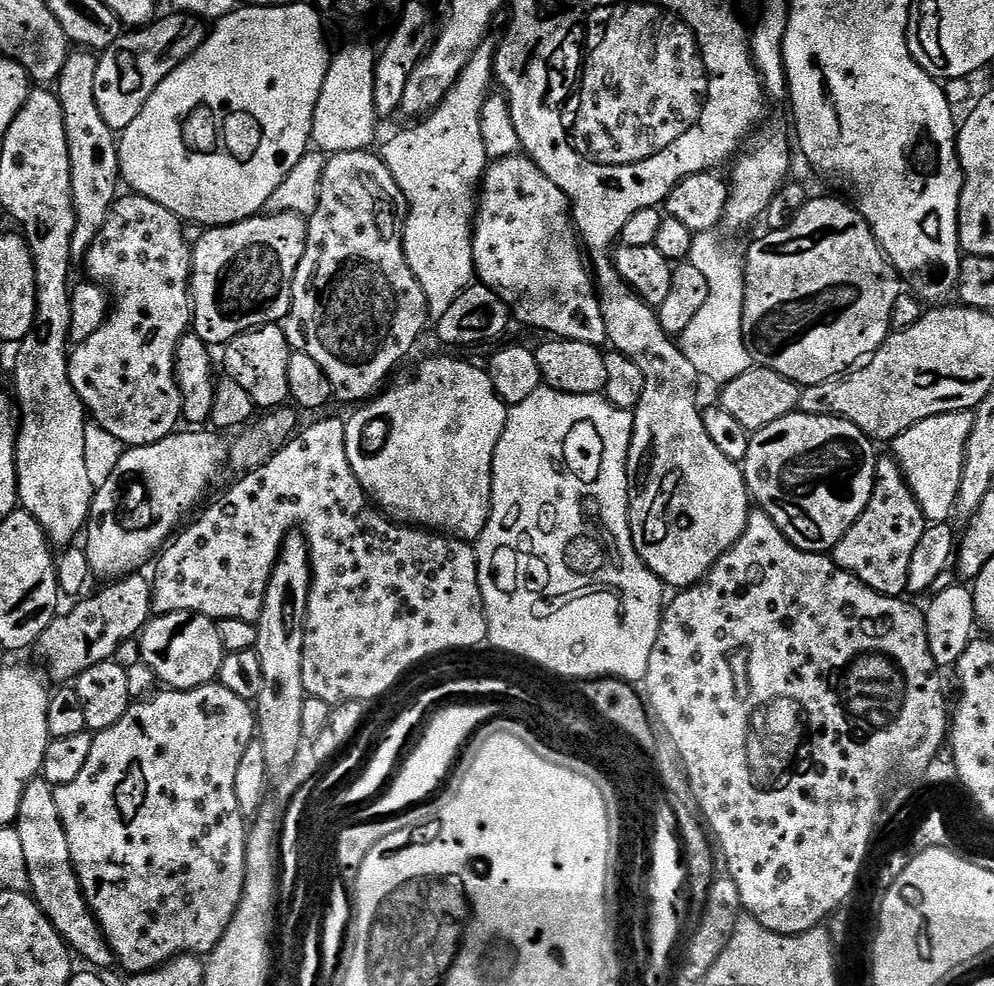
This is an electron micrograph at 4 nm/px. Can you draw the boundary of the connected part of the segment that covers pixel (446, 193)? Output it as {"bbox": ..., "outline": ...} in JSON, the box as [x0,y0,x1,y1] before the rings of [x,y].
{"bbox":[382,43,496,314],"outline":[[[495,43],[480,44],[442,103],[423,117],[417,128],[390,137],[382,151],[383,162],[404,195],[406,262],[426,294],[432,314],[450,310],[450,302],[474,283],[472,230],[478,189],[490,163],[482,142],[482,106],[490,95],[488,87],[494,84],[496,50]]]}

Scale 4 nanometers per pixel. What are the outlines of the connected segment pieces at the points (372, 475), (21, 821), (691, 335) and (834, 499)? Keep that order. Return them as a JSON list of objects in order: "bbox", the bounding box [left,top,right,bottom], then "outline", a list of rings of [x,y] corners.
[{"bbox":[344,356,509,542],"outline":[[[440,356],[437,360],[428,360],[416,372],[413,380],[392,388],[389,392],[381,391],[375,398],[361,403],[355,409],[352,417],[347,417],[344,429],[346,430],[346,458],[350,458],[350,466],[358,478],[358,482],[368,493],[369,497],[393,521],[403,522],[408,526],[419,526],[424,530],[431,530],[457,540],[475,542],[479,540],[486,522],[490,518],[492,509],[492,467],[494,466],[494,450],[502,438],[502,430],[506,430],[506,418],[509,405],[498,398],[491,378],[483,367],[475,368],[464,360],[451,360],[448,356]]]},{"bbox":[14,780,114,970],"outline":[[[31,780],[22,794],[22,806],[18,806],[14,827],[18,838],[22,838],[30,895],[56,927],[57,934],[63,938],[69,949],[77,957],[85,956],[92,963],[89,965],[105,970],[104,968],[113,966],[114,955],[108,941],[104,939],[96,915],[88,906],[88,899],[84,897],[80,879],[72,864],[70,842],[66,842],[66,830],[58,814],[58,802],[54,802],[55,793],[55,787],[47,780]]]},{"bbox":[678,231,754,382],"outline":[[[715,231],[693,235],[688,260],[694,266],[698,266],[702,274],[706,274],[708,293],[702,310],[694,314],[694,322],[690,322],[690,326],[686,326],[686,330],[680,333],[678,343],[685,358],[698,366],[701,377],[709,376],[712,380],[727,382],[753,367],[754,361],[748,350],[748,343],[744,341],[742,330],[744,256],[732,248],[727,248],[716,235]]]},{"bbox":[742,410,877,553],"outline":[[[799,410],[751,433],[751,438],[742,471],[755,507],[772,519],[774,526],[782,530],[795,548],[804,552],[831,553],[846,530],[850,530],[850,526],[854,526],[854,522],[866,510],[870,494],[874,494],[877,445],[869,440],[865,432],[858,430],[858,426],[840,416],[811,416]]]}]

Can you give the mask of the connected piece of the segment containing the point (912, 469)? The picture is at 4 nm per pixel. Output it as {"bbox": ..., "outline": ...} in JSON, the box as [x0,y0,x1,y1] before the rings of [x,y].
{"bbox":[891,412,975,524],"outline":[[[972,412],[938,414],[910,426],[910,430],[891,441],[891,455],[900,463],[910,490],[924,512],[925,521],[942,524],[953,519],[962,482],[966,442],[970,438],[974,420],[975,415]]]}

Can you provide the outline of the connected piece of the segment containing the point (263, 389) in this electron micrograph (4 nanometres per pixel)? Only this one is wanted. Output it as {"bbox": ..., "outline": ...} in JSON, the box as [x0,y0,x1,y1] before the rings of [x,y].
{"bbox":[223,324,293,410],"outline":[[[267,324],[253,332],[244,332],[234,338],[223,349],[224,368],[227,379],[233,380],[246,394],[250,394],[253,405],[260,410],[275,410],[289,399],[288,367],[293,349],[280,324]]]}

